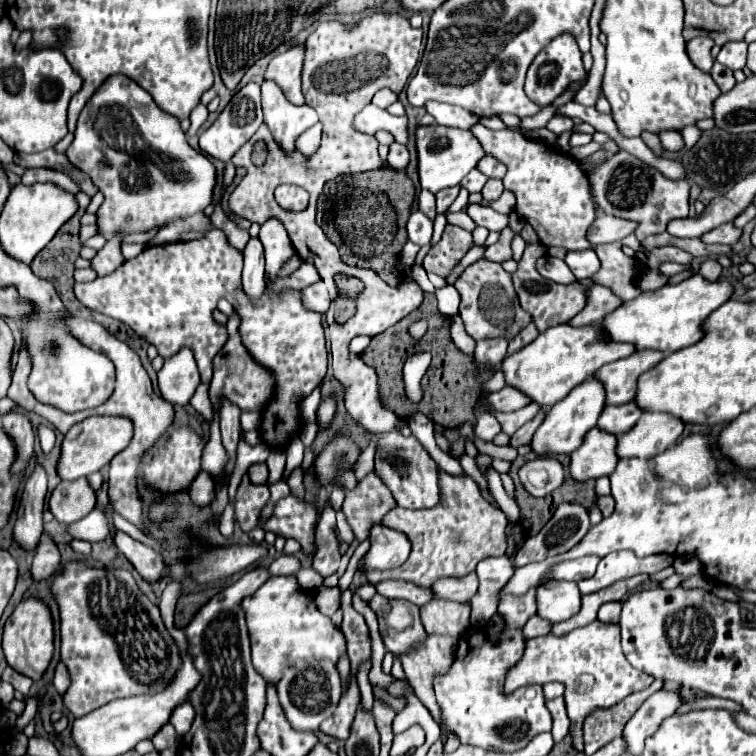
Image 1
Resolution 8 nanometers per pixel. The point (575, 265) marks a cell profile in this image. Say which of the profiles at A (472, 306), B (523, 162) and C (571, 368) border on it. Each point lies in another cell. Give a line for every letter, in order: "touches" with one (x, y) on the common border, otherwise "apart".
A: apart
B: touches (579, 249)
C: apart

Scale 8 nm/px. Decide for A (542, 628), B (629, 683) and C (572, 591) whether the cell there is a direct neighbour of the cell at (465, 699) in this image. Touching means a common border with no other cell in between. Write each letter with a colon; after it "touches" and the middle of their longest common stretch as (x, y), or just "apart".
A: touches (523, 625)
B: touches (511, 667)
C: touches (535, 601)

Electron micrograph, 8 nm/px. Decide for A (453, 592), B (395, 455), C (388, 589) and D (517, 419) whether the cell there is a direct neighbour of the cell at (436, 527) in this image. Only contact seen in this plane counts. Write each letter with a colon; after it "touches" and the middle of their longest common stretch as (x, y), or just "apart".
A: touches (451, 577)
B: touches (426, 507)
C: touches (404, 580)
D: apart

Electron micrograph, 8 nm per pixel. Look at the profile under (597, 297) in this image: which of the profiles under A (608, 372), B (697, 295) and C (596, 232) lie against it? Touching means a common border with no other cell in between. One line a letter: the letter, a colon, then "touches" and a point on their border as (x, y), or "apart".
A: apart
B: touches (608, 312)
C: apart

